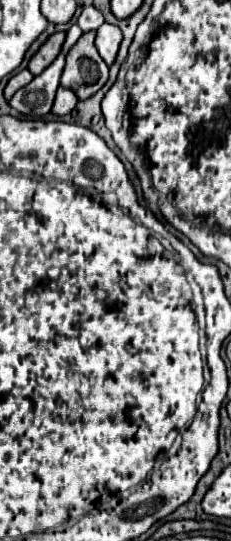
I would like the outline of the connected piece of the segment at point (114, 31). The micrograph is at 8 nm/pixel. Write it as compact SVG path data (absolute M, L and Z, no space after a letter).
M104 22L100 28L98 28L98 34L96 34L96 48L102 56L102 60L112 66L114 60L116 60L116 54L118 54L118 48L120 48L120 42L122 42L122 32L118 26L112 26L108 22Z

